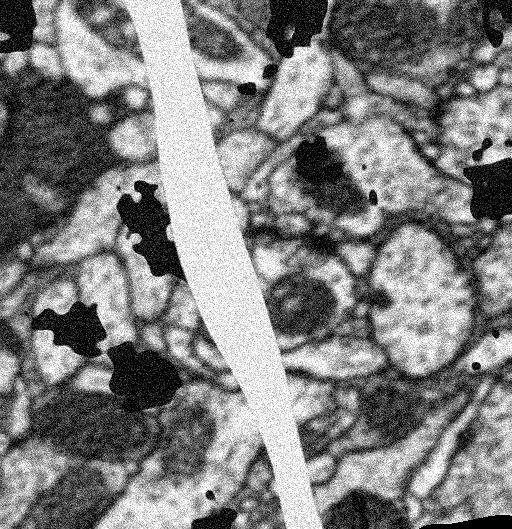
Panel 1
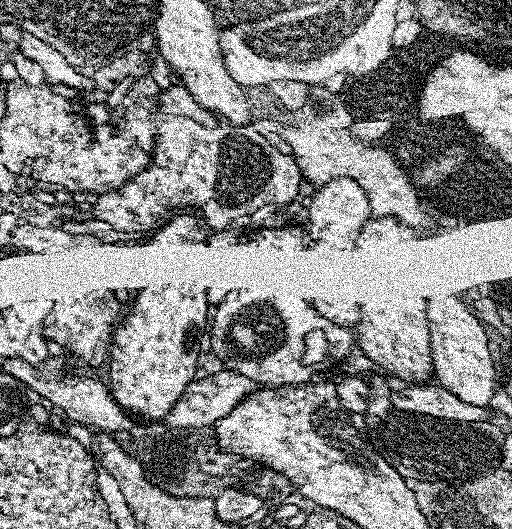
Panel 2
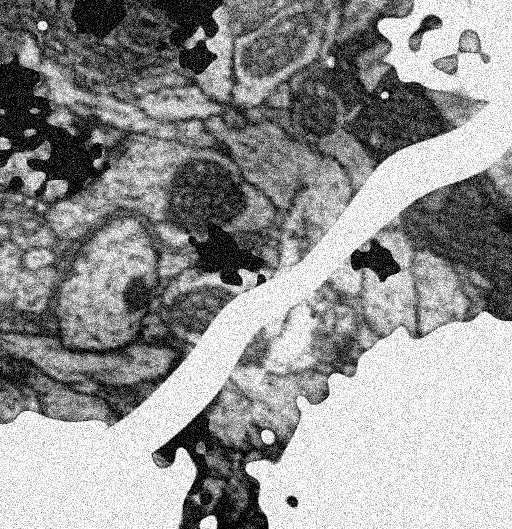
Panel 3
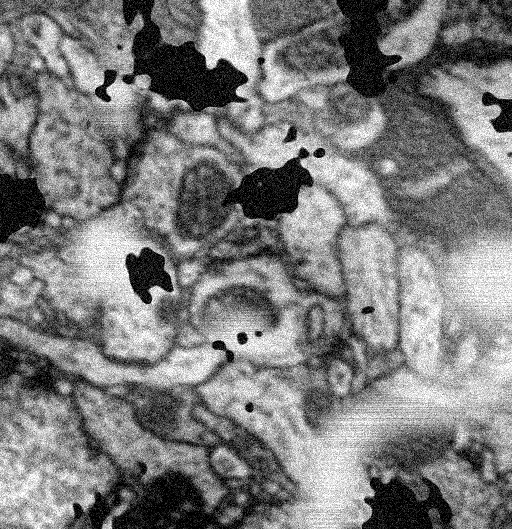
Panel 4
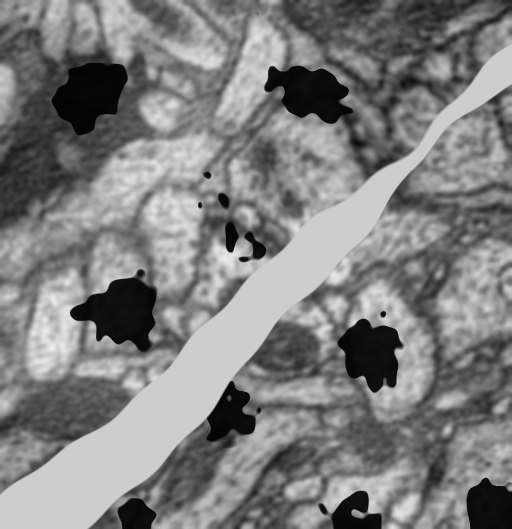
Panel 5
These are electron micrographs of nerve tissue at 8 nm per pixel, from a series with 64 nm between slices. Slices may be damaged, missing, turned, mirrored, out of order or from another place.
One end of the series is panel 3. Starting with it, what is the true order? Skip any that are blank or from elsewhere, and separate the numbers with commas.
3, 4, 2, 1, 5

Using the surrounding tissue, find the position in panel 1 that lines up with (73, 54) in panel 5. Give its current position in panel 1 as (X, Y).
(33, 99)

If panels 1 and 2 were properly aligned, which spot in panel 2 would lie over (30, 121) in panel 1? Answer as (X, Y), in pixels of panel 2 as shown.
(411, 103)

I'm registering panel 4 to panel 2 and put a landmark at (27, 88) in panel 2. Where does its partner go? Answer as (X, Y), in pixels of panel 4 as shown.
(56, 89)

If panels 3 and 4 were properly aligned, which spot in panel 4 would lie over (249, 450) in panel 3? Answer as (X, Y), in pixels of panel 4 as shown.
(220, 442)

